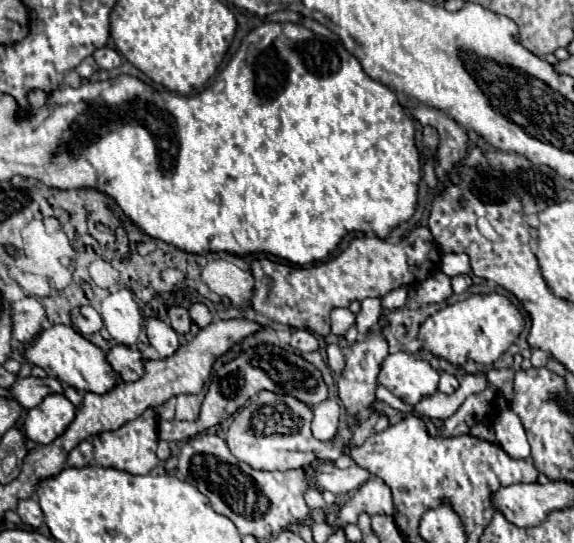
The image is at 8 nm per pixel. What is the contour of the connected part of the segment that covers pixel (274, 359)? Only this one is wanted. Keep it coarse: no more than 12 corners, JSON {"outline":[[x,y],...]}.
{"outline":[[262,344],[214,374],[198,420],[160,422],[172,442],[224,422],[262,390],[328,398],[302,356]]}

